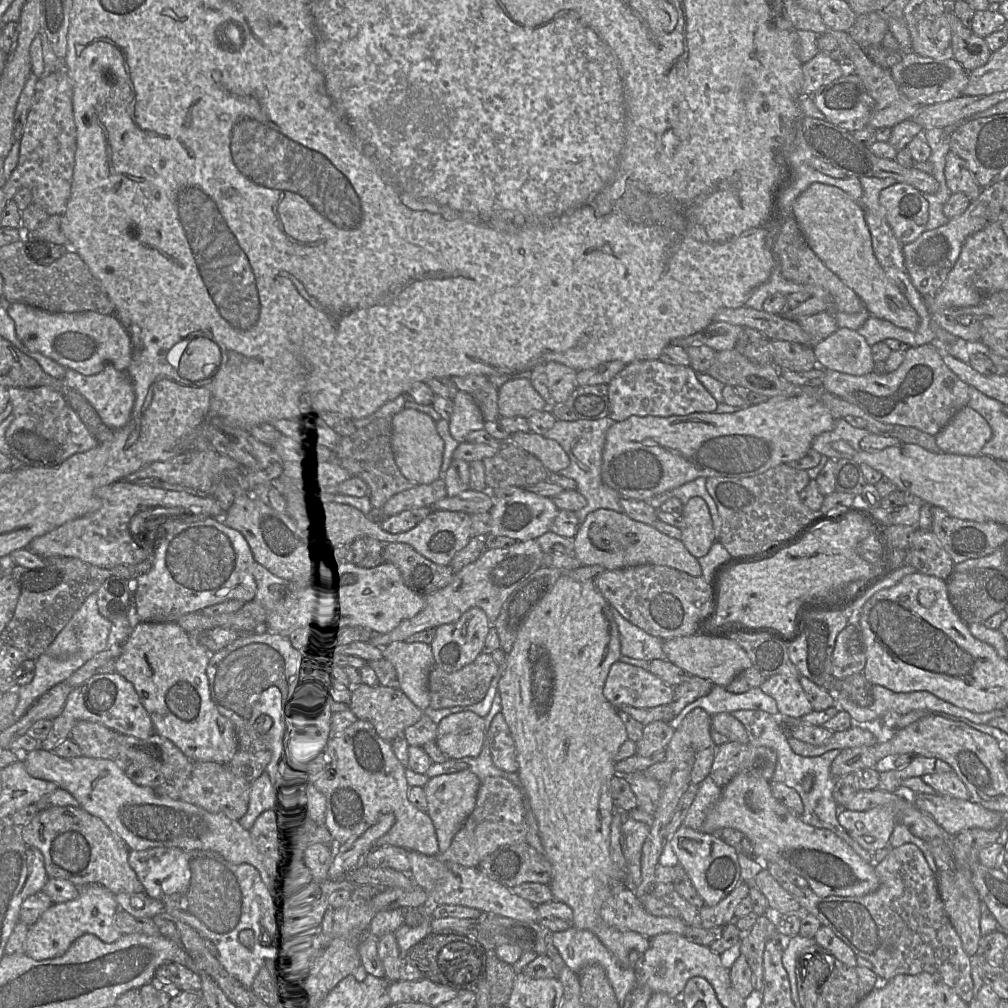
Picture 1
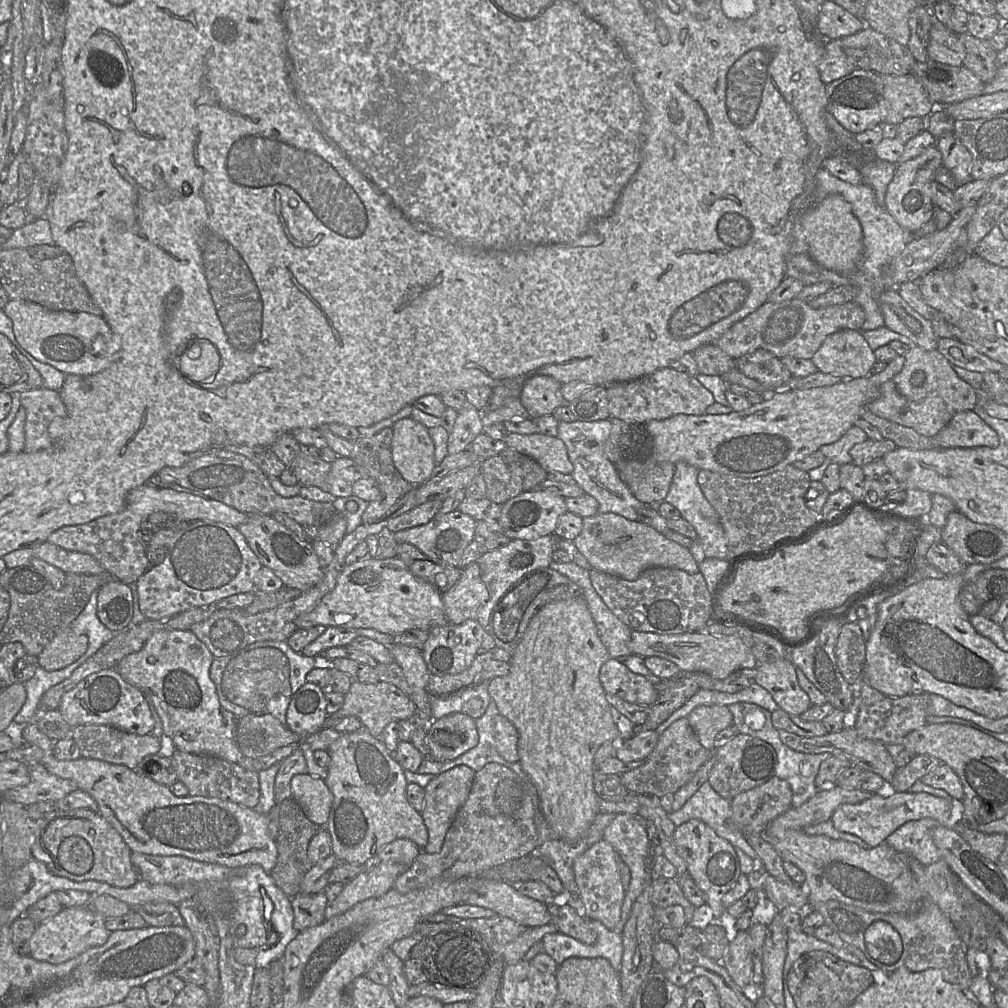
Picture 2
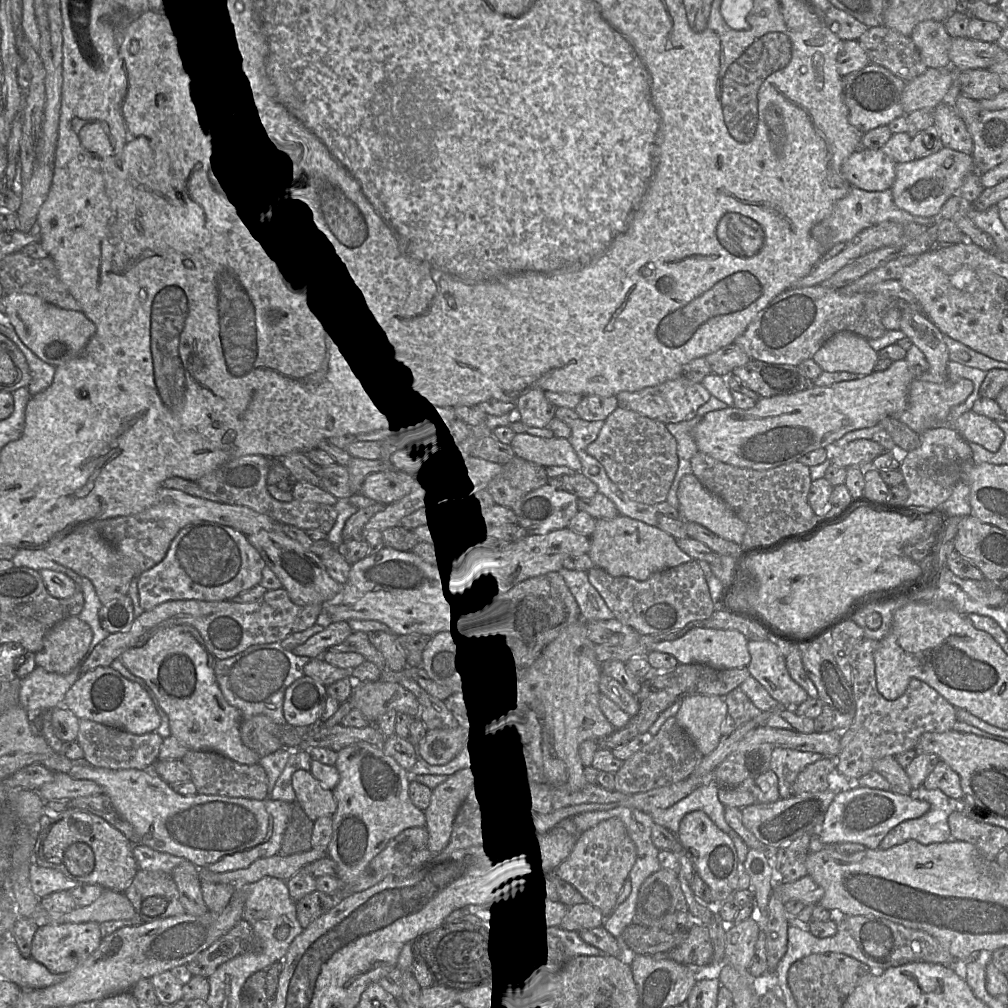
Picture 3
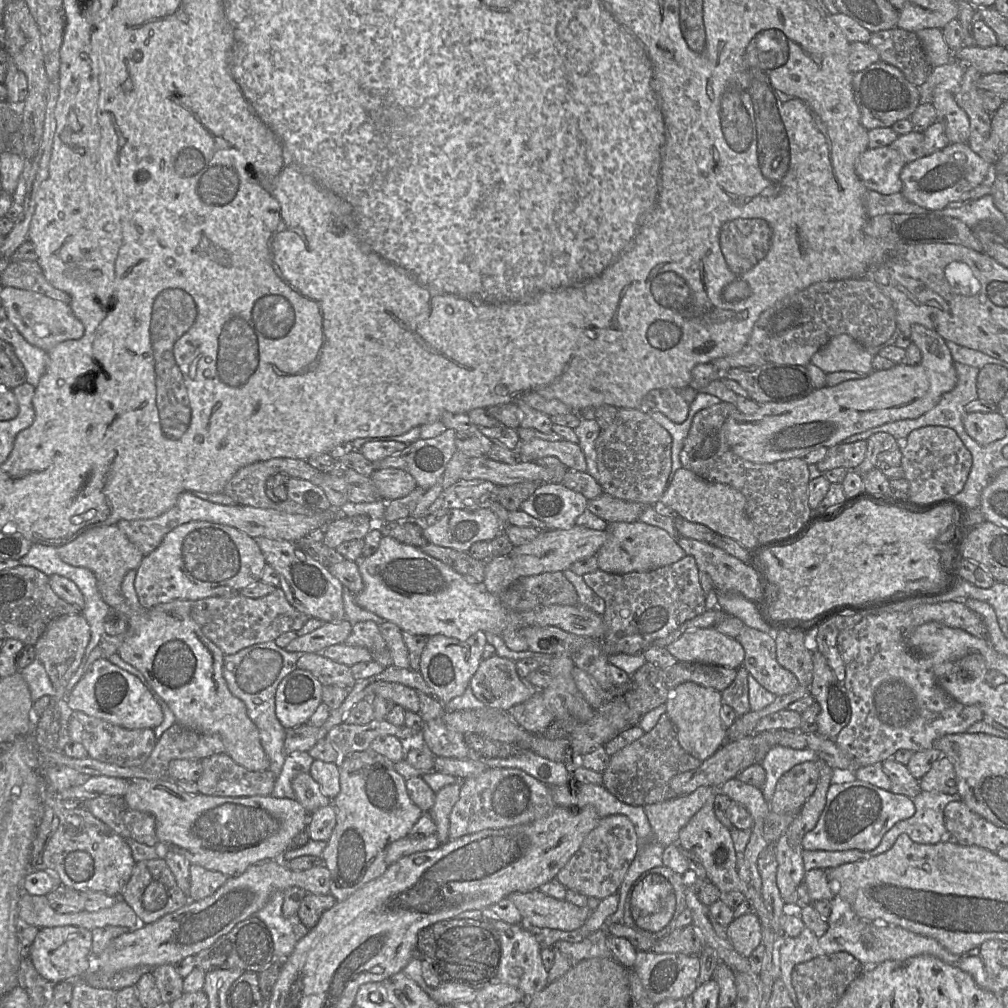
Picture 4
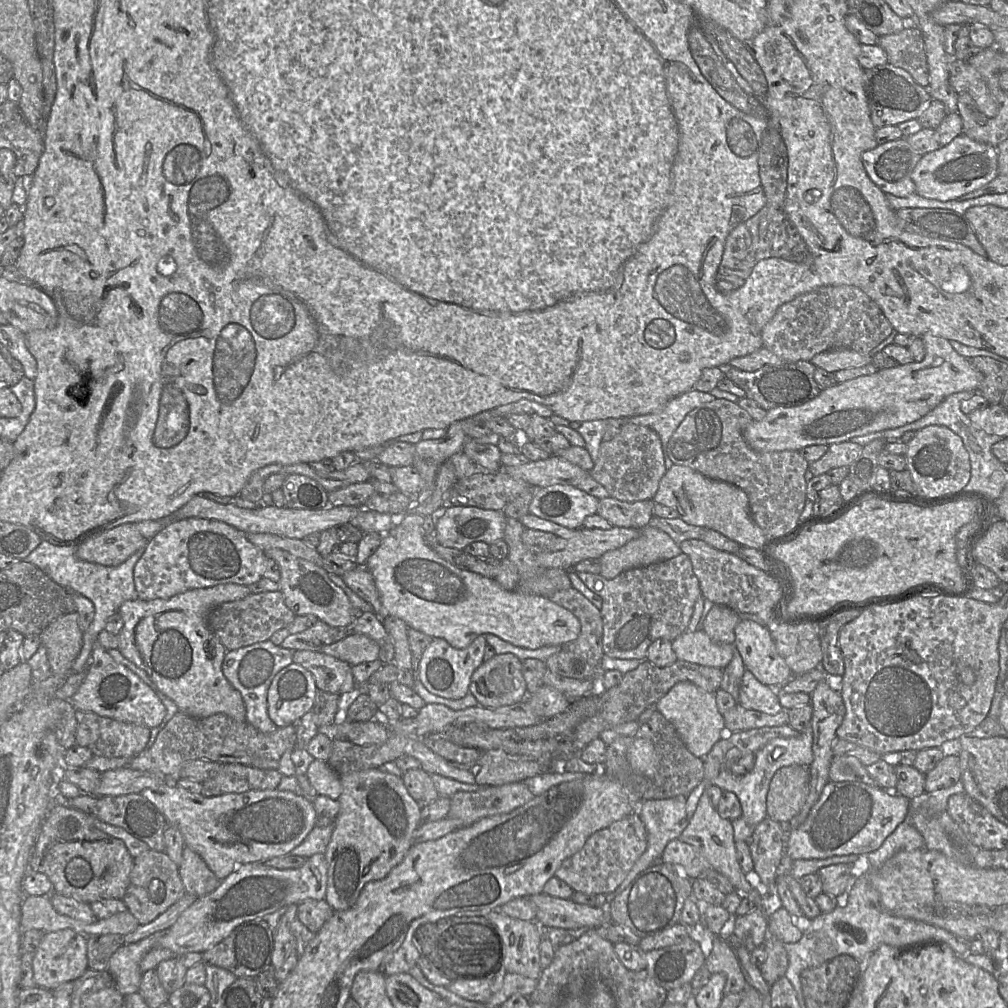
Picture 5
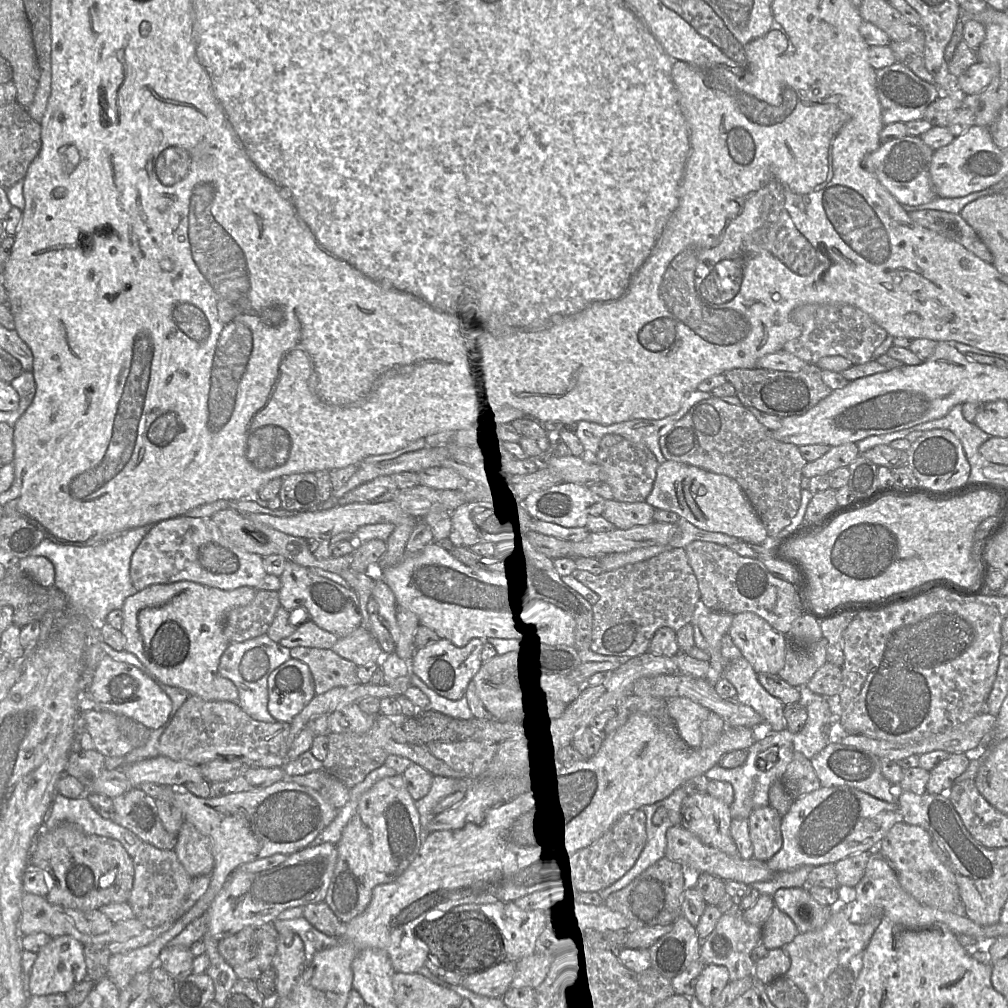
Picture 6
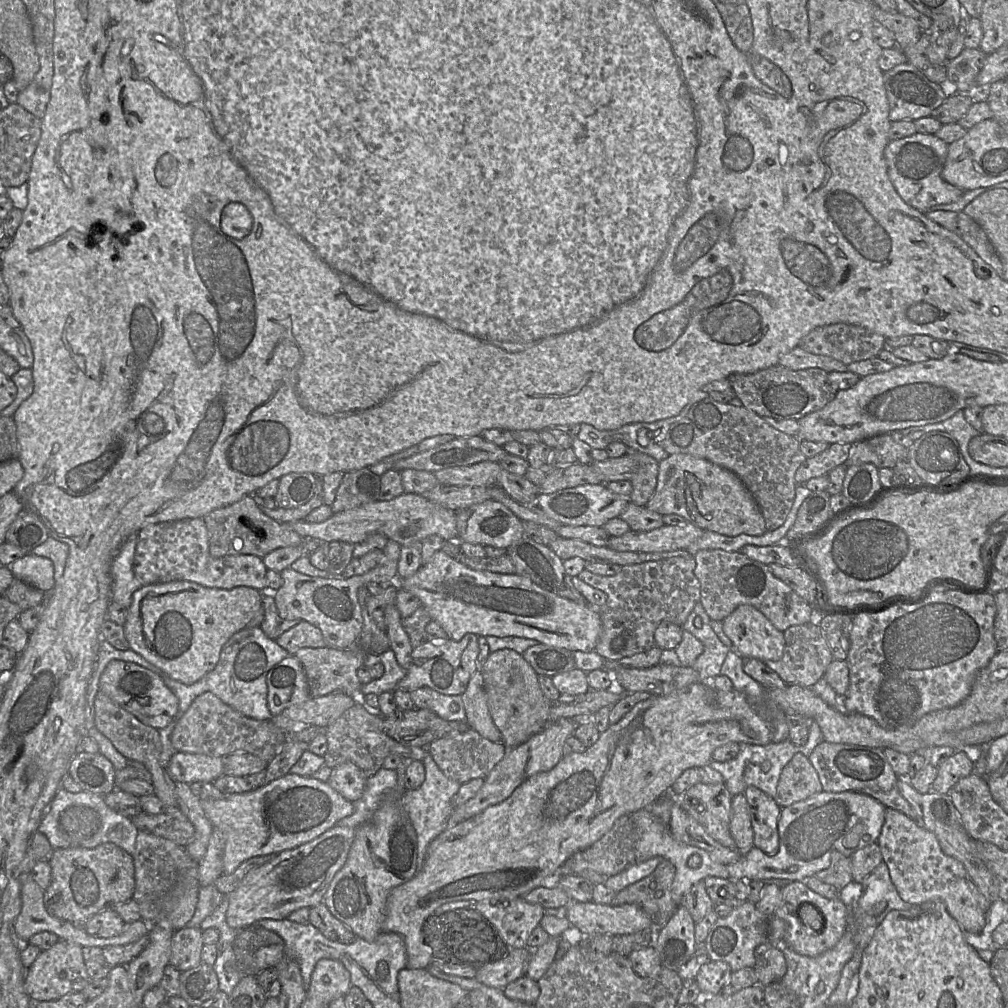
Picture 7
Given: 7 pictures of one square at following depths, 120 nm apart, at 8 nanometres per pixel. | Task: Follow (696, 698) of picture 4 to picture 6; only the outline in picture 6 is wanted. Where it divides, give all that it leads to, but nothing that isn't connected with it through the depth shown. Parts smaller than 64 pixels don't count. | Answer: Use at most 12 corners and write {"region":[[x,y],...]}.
{"region":[[686,697],[666,706],[680,737],[699,748],[710,710]]}

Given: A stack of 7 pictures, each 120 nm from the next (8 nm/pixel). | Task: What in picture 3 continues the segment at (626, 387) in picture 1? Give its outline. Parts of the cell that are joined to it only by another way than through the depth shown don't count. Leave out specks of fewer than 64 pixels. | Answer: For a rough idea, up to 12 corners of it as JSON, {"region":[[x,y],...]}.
{"region":[[682,375],[620,392],[619,406],[666,425],[691,420],[711,394]]}

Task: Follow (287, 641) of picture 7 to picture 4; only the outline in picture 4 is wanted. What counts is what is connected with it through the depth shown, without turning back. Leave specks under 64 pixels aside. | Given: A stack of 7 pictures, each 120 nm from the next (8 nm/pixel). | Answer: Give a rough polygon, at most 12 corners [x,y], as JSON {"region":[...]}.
{"region":[[348,619],[324,622],[297,636],[288,652],[320,653],[344,643],[351,633]]}

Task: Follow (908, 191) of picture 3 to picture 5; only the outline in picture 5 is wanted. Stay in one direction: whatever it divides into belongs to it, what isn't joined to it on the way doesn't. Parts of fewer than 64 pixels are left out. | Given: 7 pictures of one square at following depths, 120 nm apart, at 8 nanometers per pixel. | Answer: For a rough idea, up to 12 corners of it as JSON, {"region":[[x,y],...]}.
{"region":[[956,136],[921,157],[916,193],[956,200],[998,175],[997,148]]}

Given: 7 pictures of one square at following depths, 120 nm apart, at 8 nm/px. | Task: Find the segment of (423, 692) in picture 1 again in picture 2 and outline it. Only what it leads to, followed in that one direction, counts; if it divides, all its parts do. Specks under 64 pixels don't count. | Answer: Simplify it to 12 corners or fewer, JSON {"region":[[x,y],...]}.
{"region":[[389,647],[410,686],[426,689],[430,672],[421,649]]}

